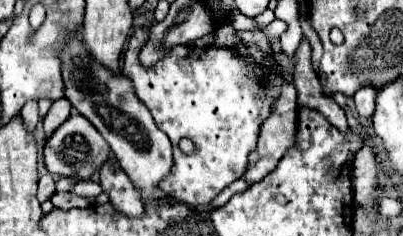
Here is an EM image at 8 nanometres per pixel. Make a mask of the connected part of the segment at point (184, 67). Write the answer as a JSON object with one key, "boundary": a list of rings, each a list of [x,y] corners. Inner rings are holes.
{"boundary":[[[141,27],[133,33],[131,41],[129,41],[129,49],[125,51],[125,61],[123,61],[123,75],[127,79],[131,79],[133,83],[133,91],[137,93],[137,97],[141,99],[141,103],[147,105],[147,109],[151,111],[157,127],[161,131],[165,131],[173,143],[173,169],[167,181],[161,181],[161,189],[163,193],[169,193],[173,199],[187,203],[191,207],[201,207],[201,205],[209,205],[227,185],[231,185],[233,181],[241,179],[247,171],[247,163],[249,163],[249,155],[257,149],[257,137],[259,137],[259,127],[261,121],[265,121],[265,117],[269,115],[269,105],[273,105],[273,97],[277,97],[275,89],[265,89],[253,75],[253,61],[261,61],[261,65],[269,67],[269,61],[263,57],[263,53],[257,49],[257,45],[251,43],[251,77],[247,73],[245,61],[235,55],[229,49],[209,49],[209,47],[177,47],[173,49],[163,61],[159,61],[155,67],[145,69],[141,67],[141,63],[137,61],[135,55],[135,45],[145,43],[147,37],[147,27]],[[181,137],[189,137],[195,143],[195,153],[185,155],[181,153],[181,149],[177,147]]]}

